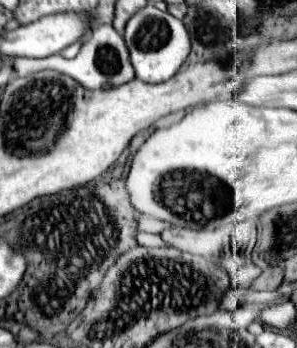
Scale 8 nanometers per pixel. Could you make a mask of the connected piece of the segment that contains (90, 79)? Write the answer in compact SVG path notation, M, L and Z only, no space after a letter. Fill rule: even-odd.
M102 25L102 27L94 29L74 59L64 59L60 55L54 55L54 57L40 61L40 65L42 65L42 69L54 69L58 73L64 73L64 75L76 79L88 91L106 89L106 87L120 87L124 83L130 83L136 77L124 37L118 35L112 25Z

